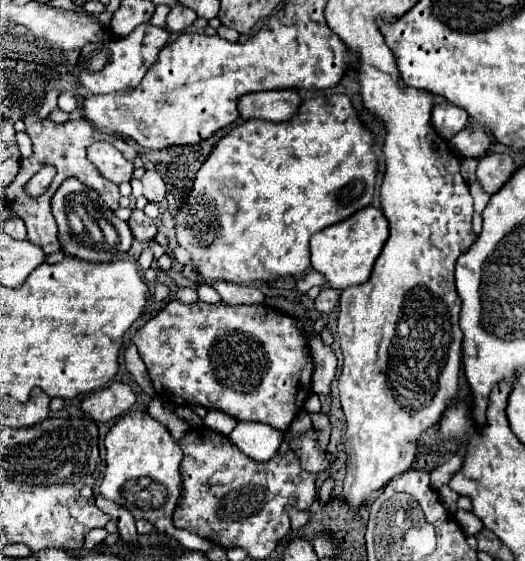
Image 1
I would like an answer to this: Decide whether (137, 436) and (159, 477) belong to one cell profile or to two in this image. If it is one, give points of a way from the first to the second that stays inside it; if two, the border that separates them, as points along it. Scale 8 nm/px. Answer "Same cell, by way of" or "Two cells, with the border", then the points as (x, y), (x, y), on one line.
Same cell, by way of (157, 475)

